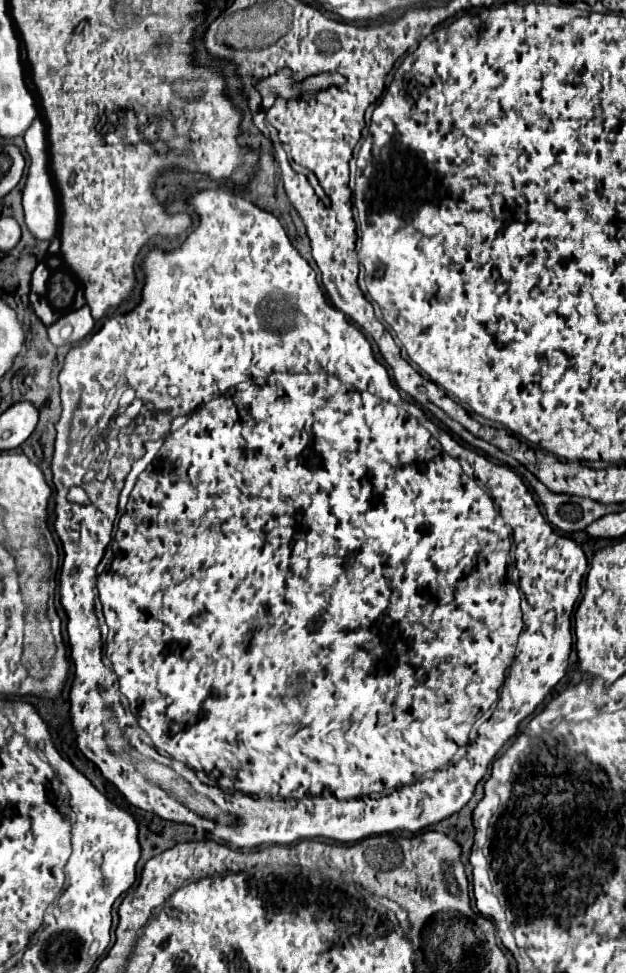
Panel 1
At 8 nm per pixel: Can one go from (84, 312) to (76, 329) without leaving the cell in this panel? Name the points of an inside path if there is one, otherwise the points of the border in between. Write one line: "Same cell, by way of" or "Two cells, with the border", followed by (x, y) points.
Same cell, by way of (79, 321)

